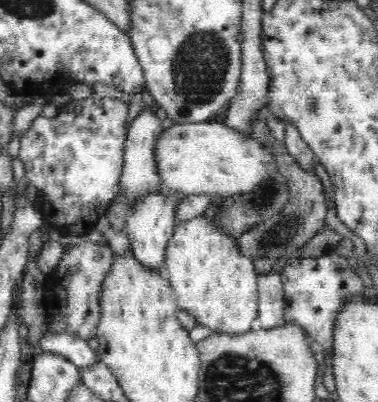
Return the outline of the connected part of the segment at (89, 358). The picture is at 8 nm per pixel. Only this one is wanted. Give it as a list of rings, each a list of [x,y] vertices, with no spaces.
[[[51,333],[45,335],[38,344],[37,352],[49,352],[66,357],[81,369],[99,362],[99,354],[93,350],[88,341],[71,333]]]

